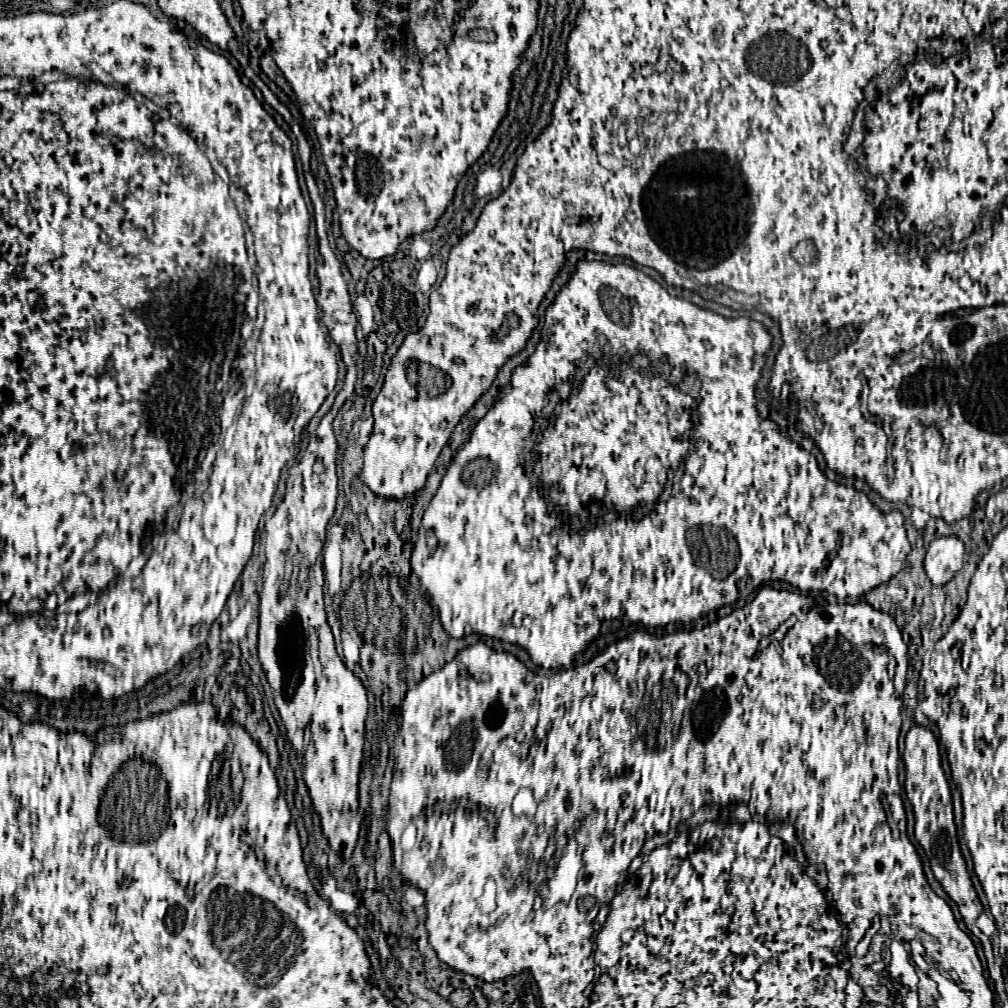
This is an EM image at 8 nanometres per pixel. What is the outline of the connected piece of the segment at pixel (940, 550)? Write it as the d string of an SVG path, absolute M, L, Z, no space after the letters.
M955 535L937 537L929 543L925 555L925 573L933 585L949 583L963 567L965 547Z

